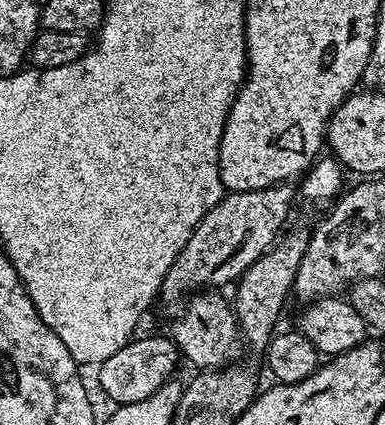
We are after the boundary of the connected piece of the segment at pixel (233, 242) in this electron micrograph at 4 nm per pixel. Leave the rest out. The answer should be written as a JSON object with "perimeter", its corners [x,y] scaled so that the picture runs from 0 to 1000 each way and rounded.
{"perimeter":[[[756,435],[582,456],[577,473],[543,492],[512,539],[501,539],[481,586],[470,586],[439,642],[429,642],[418,704],[434,713],[473,706],[488,689],[527,680],[527,656],[579,656],[590,666],[590,647],[605,647],[618,659],[610,638],[631,647],[727,560],[735,522],[756,496],[756,466],[769,459],[769,442]]]}

